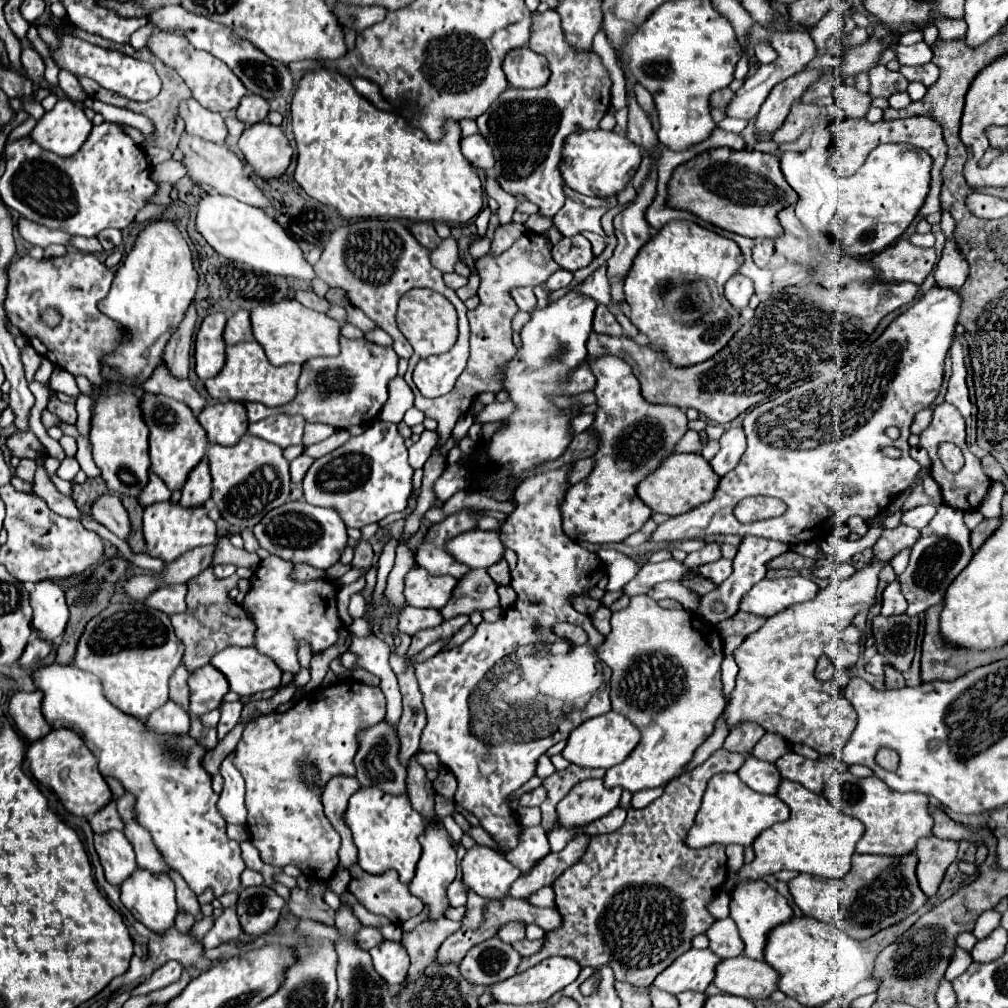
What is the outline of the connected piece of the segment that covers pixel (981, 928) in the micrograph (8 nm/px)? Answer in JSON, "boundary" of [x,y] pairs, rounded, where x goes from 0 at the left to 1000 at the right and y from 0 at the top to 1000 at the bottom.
{"boundary":[[[980,903],[980,905],[976,905],[976,907],[969,912],[966,929],[968,929],[970,933],[974,933],[974,931],[978,931],[986,921],[990,921],[991,919],[992,907],[986,905],[986,903]]]}

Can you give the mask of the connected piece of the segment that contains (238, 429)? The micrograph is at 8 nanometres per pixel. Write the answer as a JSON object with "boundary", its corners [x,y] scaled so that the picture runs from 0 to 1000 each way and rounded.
{"boundary":[[[216,399],[206,403],[198,409],[196,419],[204,427],[208,440],[218,442],[234,442],[246,425],[244,405],[236,399]]]}

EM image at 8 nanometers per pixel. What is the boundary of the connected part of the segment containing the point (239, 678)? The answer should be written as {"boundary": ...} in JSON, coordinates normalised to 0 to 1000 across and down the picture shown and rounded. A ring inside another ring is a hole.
{"boundary":[[[226,641],[218,645],[208,659],[226,673],[228,685],[238,690],[274,683],[280,673],[278,663],[268,653],[256,649],[254,643]]]}

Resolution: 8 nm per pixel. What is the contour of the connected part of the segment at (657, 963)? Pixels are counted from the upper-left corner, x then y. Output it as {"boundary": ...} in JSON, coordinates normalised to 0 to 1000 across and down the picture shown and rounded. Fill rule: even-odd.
{"boundary":[[[712,744],[696,760],[667,774],[659,788],[641,802],[623,804],[619,817],[607,827],[585,829],[581,845],[548,877],[552,885],[552,901],[558,909],[558,917],[552,923],[540,927],[540,938],[536,944],[518,950],[514,964],[522,964],[546,948],[569,950],[575,958],[605,958],[609,970],[625,974],[629,978],[645,978],[649,970],[659,964],[673,948],[687,940],[687,931],[702,923],[708,917],[708,909],[702,905],[702,897],[722,871],[718,839],[702,839],[700,843],[683,843],[679,839],[681,825],[685,823],[688,810],[694,802],[700,776],[712,766],[732,766],[740,750]],[[643,879],[655,879],[667,887],[635,887]]]}

